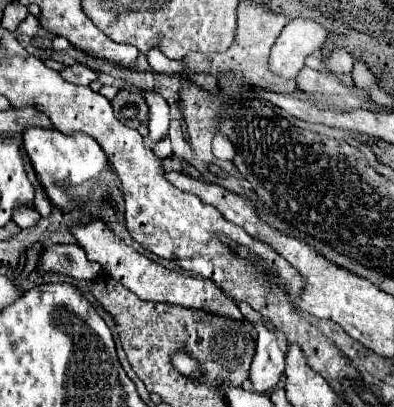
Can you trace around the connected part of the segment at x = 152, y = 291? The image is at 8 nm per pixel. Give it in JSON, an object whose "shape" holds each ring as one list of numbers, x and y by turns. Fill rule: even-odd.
{"shape":[[91,222,91,226,79,226,73,230,73,234,93,262,99,262,111,278,121,282,125,288,129,288,133,294,137,294,141,300,169,302,169,304,177,304,183,308,205,310,209,314,225,316,225,318,239,320,239,322,245,320,243,314,239,312,235,300,225,296,225,292,221,288,217,288,217,284,213,280,205,280,205,278,197,278,197,276,183,276,179,272,167,270,165,266,149,260,141,252,127,246,103,222]]}

